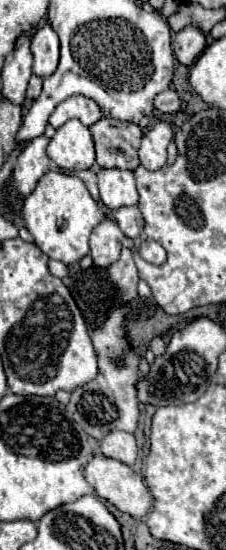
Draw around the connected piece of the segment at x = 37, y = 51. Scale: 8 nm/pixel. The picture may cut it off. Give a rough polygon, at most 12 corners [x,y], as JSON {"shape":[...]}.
{"shape":[[50,24],[32,36],[32,72],[50,76],[58,66],[58,36]]}

